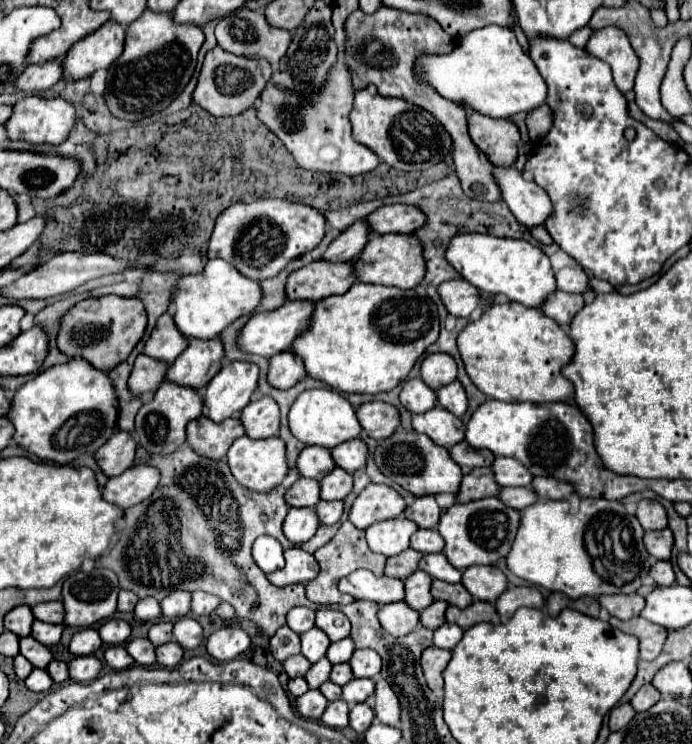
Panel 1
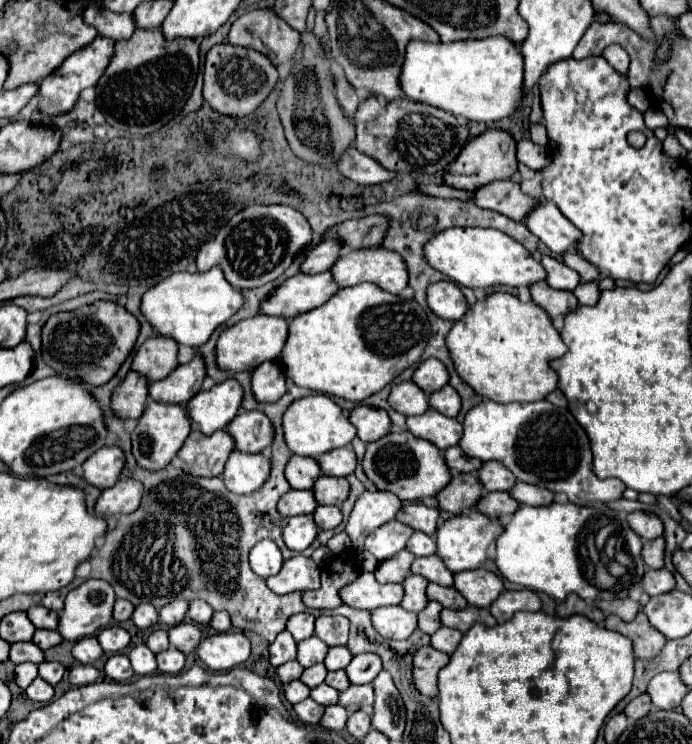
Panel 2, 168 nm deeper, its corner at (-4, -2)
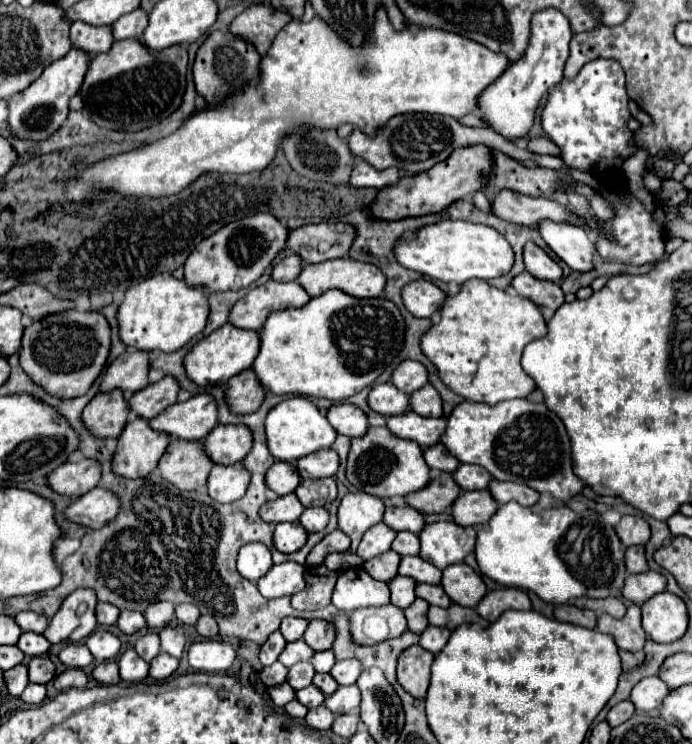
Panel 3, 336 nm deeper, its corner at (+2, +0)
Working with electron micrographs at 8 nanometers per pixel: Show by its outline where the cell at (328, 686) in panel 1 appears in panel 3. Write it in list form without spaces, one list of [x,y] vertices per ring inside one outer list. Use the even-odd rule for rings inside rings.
[[[311,684],[303,690],[297,690],[297,700],[303,702],[307,708],[317,708],[325,702],[325,694],[319,688],[315,688],[315,684]]]

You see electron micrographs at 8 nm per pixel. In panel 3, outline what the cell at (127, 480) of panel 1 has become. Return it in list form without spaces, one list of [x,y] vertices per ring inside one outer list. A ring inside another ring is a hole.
[[[97,486],[91,492],[87,492],[85,496],[73,500],[69,504],[69,508],[65,510],[65,516],[71,522],[83,524],[83,526],[95,530],[95,528],[101,528],[103,524],[111,522],[111,518],[117,516],[119,506],[121,506],[121,498],[115,492]]]

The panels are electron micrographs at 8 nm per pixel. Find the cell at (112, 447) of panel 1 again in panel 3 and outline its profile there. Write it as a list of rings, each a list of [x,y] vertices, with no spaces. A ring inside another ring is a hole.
[[[81,458],[71,460],[59,466],[59,470],[53,470],[49,474],[49,486],[59,492],[67,494],[71,498],[79,498],[93,490],[101,480],[101,464],[97,458]]]

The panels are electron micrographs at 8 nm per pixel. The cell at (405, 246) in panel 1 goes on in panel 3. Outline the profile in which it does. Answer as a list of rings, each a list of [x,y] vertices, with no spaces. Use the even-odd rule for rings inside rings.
[[[347,256],[335,258],[335,260],[325,260],[321,264],[305,264],[303,272],[299,274],[297,280],[303,284],[303,288],[313,298],[323,294],[329,288],[339,288],[355,298],[375,298],[375,296],[383,294],[385,284],[387,284],[387,276],[377,266],[367,264],[367,262],[357,262],[357,260],[351,260]]]

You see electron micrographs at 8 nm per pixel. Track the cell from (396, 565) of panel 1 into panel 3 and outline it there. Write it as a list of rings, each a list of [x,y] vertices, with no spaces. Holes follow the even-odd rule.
[[[389,550],[389,552],[383,552],[383,554],[367,560],[363,564],[363,570],[367,570],[367,574],[371,574],[373,578],[377,578],[381,582],[389,582],[397,576],[399,562],[401,562],[401,556],[393,550]]]

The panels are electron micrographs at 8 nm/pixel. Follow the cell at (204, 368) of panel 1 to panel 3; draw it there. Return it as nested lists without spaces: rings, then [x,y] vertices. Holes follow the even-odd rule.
[[[165,376],[163,380],[149,384],[147,388],[135,392],[129,398],[129,406],[131,406],[133,414],[151,420],[157,414],[161,414],[165,408],[169,408],[171,404],[177,402],[179,390],[181,390],[179,382],[173,376]]]

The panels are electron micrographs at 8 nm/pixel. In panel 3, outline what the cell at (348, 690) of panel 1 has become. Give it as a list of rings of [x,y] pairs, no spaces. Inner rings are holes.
[[[357,684],[339,686],[333,694],[329,694],[329,696],[325,698],[325,704],[327,704],[327,708],[329,708],[335,716],[353,712],[353,710],[357,710],[359,704],[361,704],[361,690],[357,688]]]

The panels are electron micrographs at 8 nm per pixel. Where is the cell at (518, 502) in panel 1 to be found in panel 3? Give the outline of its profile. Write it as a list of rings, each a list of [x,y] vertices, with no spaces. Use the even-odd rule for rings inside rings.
[[[467,490],[453,504],[453,518],[461,522],[461,526],[479,526],[487,522],[499,504],[493,500],[487,490]]]

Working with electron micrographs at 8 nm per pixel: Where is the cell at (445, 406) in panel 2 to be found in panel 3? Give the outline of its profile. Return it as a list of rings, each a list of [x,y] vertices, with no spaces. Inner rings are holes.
[[[427,384],[421,390],[417,390],[415,394],[411,394],[409,400],[411,400],[411,408],[417,414],[427,414],[427,416],[435,416],[435,418],[443,416],[443,400],[431,384]]]

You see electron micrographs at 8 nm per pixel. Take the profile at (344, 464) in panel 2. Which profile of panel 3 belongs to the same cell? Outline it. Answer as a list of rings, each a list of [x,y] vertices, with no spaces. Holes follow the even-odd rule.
[[[333,448],[319,450],[315,454],[309,454],[307,458],[299,458],[297,462],[301,478],[325,478],[325,476],[335,476],[339,468],[339,456],[335,454]]]

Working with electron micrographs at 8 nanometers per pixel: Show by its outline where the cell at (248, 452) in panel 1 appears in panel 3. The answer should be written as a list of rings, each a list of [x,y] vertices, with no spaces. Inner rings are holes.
[[[215,464],[207,480],[207,490],[217,502],[235,502],[245,494],[249,482],[251,474],[245,470],[243,464]]]

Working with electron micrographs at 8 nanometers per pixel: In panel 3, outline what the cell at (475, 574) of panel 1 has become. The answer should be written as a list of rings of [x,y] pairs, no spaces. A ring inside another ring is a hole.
[[[465,562],[447,566],[443,570],[441,584],[443,584],[443,590],[447,592],[447,596],[453,602],[457,602],[459,606],[475,608],[481,602],[481,598],[485,596],[485,584],[483,584],[481,576]]]

